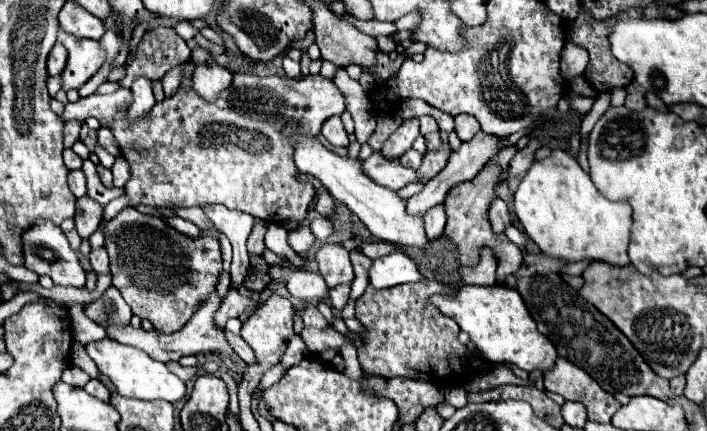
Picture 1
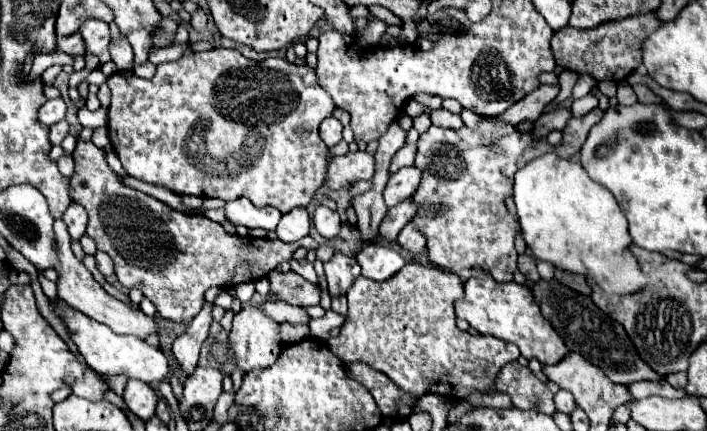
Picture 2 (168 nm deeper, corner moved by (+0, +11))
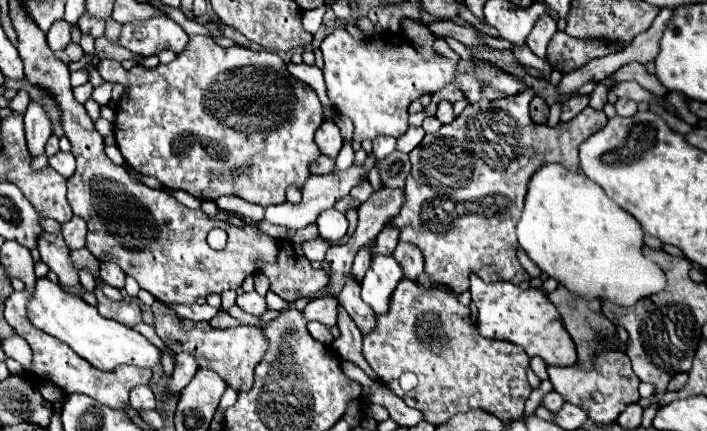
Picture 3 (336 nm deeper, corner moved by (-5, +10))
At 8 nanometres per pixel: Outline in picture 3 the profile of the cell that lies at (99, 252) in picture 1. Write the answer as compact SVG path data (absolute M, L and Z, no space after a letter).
M103 262L101 264L101 278L107 284L115 286L115 288L123 288L125 286L125 274L123 274L123 270L117 264L113 264L113 262Z

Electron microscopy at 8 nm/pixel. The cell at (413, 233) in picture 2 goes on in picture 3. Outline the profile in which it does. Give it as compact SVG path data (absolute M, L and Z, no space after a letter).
M399 242L393 256L399 260L401 268L403 268L403 278L409 280L417 280L417 276L423 272L423 254L421 250L417 250L417 246L413 246L411 242Z

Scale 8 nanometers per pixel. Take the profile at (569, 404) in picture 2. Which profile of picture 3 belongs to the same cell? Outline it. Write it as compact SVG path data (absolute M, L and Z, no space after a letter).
M549 392L549 394L543 398L541 404L543 404L547 410L551 410L551 412L559 412L561 406L565 404L565 400L563 400L561 394L557 394L557 392Z

